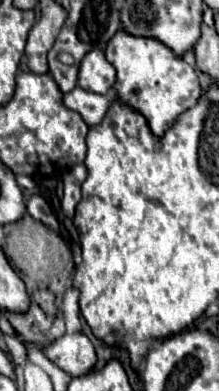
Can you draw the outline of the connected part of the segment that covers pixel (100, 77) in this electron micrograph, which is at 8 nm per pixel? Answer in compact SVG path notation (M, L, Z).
M90 50L82 62L80 62L80 72L78 72L78 86L96 92L96 94L108 94L112 84L116 82L116 70L114 66L106 60L102 50Z

